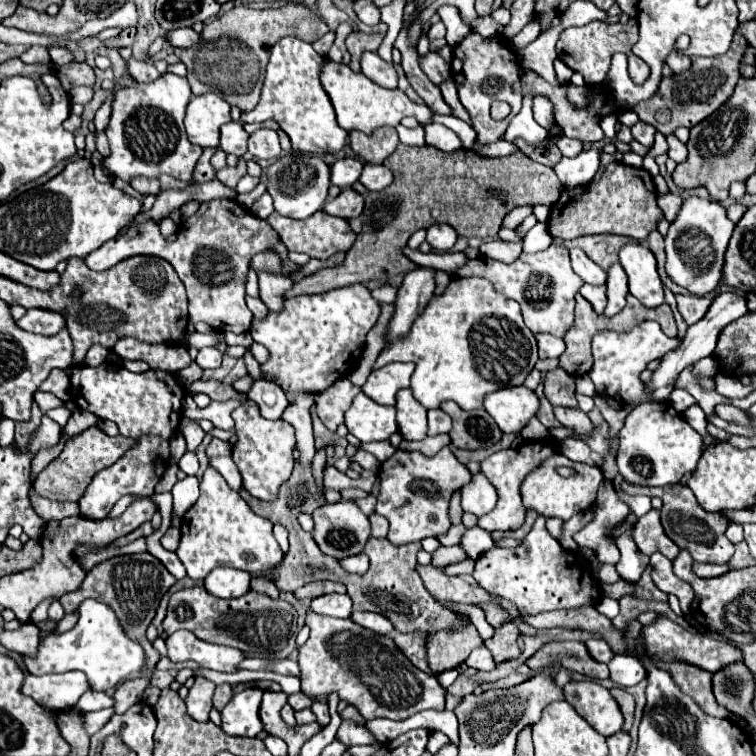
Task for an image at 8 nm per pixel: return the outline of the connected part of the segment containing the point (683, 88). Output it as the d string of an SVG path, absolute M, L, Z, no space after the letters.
M742 33L734 35L732 47L722 57L692 57L690 69L664 77L658 85L658 91L644 103L636 103L632 111L640 117L640 121L650 123L656 127L662 135L674 133L678 127L694 127L702 119L706 119L710 113L714 113L726 99L732 95L736 83L738 83L738 67L748 49L748 41Z

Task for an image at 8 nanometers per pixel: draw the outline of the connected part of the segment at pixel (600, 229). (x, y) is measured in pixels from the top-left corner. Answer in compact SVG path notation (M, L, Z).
M608 163L598 181L590 181L586 185L562 191L560 199L550 207L548 231L556 239L576 239L576 237L594 235L594 233L618 233L618 235L632 237L636 241L646 241L648 233L656 229L658 219L662 219L662 211L656 205L656 187L654 187L652 175L646 169L628 167L624 163Z

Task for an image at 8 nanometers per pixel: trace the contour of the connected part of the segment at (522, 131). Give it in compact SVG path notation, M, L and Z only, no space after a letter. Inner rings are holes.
M520 111L520 113L512 119L512 123L508 125L506 133L502 135L504 141L514 141L516 137L526 139L530 145L538 145L540 141L546 139L546 129L540 131L540 125L534 123L532 113L524 113L524 111Z

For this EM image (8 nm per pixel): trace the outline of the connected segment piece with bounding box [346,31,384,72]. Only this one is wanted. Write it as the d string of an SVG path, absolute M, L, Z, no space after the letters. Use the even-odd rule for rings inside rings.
M354 31L348 39L346 39L346 45L348 45L348 51L352 55L352 61L350 61L350 67L354 69L354 72L360 72L360 59L364 51L378 51L378 47L382 45L384 41L384 35L366 35L366 33L360 33L360 31Z

